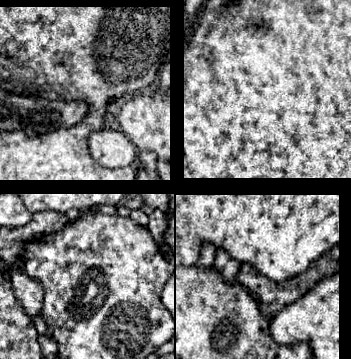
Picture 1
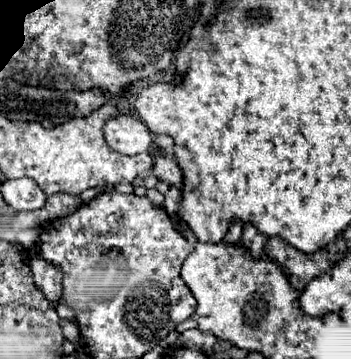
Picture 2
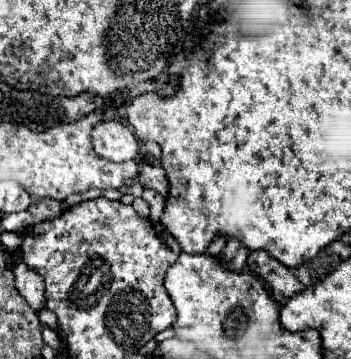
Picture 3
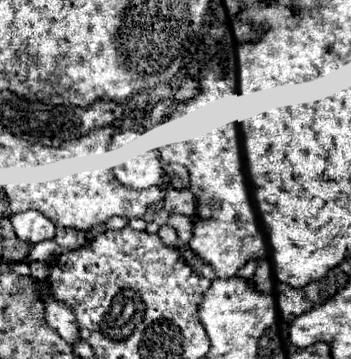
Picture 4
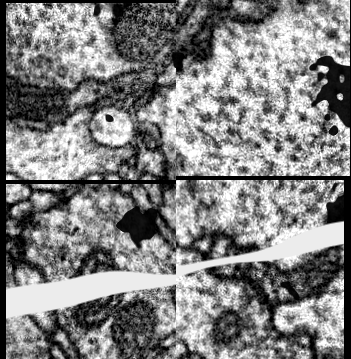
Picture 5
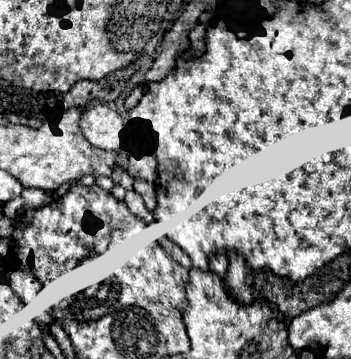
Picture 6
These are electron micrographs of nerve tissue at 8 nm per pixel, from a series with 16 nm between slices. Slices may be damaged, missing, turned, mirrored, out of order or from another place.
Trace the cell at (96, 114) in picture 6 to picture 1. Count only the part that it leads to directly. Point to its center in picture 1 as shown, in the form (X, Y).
(112, 149)

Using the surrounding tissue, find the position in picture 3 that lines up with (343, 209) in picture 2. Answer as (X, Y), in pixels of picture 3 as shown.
(328, 225)

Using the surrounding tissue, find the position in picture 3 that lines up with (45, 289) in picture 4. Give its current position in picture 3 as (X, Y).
(16, 259)

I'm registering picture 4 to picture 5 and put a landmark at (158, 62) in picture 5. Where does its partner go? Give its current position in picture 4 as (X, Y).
(172, 77)

